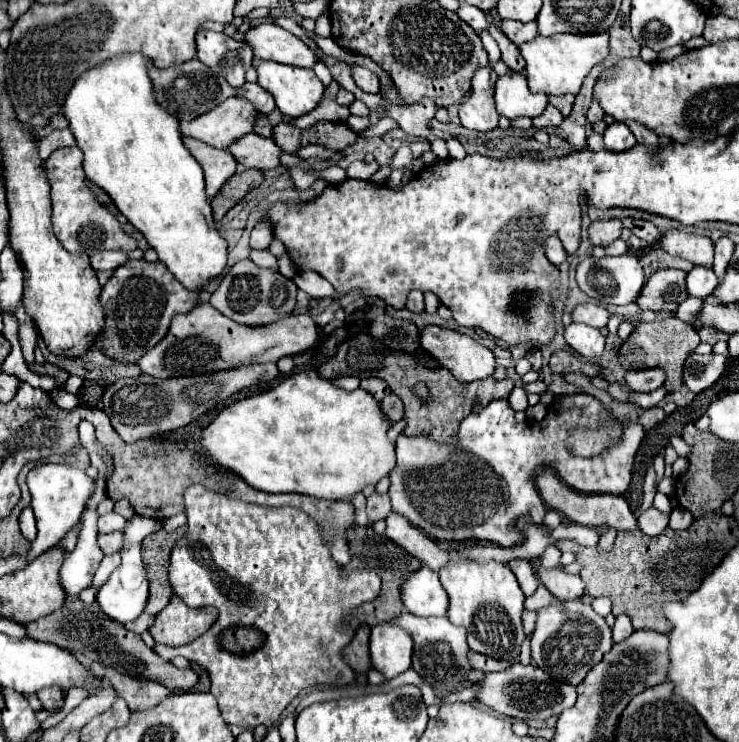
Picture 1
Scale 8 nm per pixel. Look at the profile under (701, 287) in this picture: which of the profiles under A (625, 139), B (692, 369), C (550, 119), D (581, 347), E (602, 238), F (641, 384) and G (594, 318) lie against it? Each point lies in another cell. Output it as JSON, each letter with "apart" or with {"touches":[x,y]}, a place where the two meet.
{"A":"apart","B":"apart","C":"apart","D":"apart","E":"apart","F":"apart","G":"apart"}

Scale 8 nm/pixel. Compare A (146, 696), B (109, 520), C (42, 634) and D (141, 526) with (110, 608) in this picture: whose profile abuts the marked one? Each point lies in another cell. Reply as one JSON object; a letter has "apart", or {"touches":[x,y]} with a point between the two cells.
{"A":"apart","B":"apart","C":{"touches":[107,615]},"D":{"touches":[131,545]}}

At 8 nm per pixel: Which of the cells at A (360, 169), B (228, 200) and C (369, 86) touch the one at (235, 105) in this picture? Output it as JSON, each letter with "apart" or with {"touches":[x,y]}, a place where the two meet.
{"A":"apart","B":"apart","C":"apart"}

